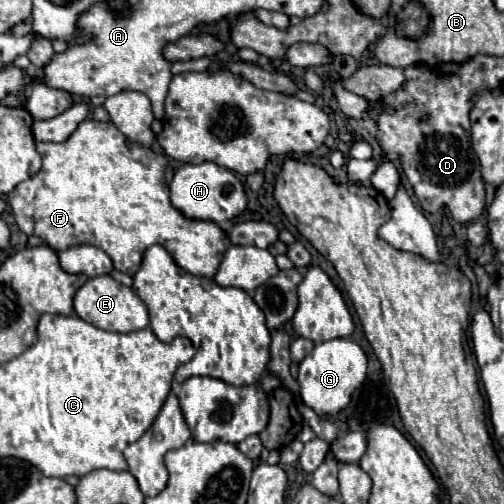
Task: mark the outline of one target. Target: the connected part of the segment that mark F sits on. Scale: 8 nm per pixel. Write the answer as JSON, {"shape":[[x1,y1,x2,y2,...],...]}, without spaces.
{"shape":[[84,120,66,142,36,142,36,150,42,156,42,170,8,194,16,224,24,234,38,236,56,252,82,244,98,246,112,258,114,268,128,276,134,276,140,270,144,252,154,244,174,250,176,264,194,276,212,278,216,274,226,250,226,234,214,222,190,220,172,208,166,182,166,156,142,146,128,148,124,134,112,122,98,120]]}

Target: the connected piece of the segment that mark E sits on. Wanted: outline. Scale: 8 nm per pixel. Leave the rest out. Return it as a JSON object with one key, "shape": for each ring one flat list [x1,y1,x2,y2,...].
{"shape":[[96,276,90,278,76,294,74,294,74,312,102,328,102,330,110,330,110,332,134,332,134,330,142,330,148,326,148,310,146,304,136,296,136,292,120,282,116,282,112,276]]}

